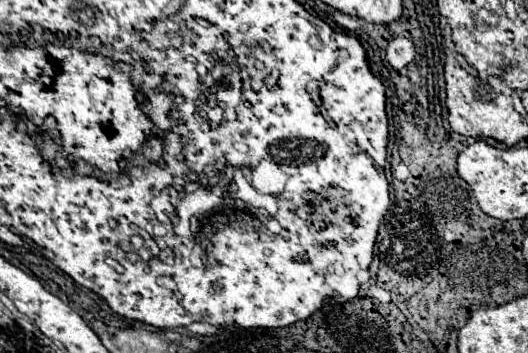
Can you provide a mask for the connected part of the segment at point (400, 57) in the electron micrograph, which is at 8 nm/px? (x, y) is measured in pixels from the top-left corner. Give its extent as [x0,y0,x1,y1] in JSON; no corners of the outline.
[386,38,416,70]

